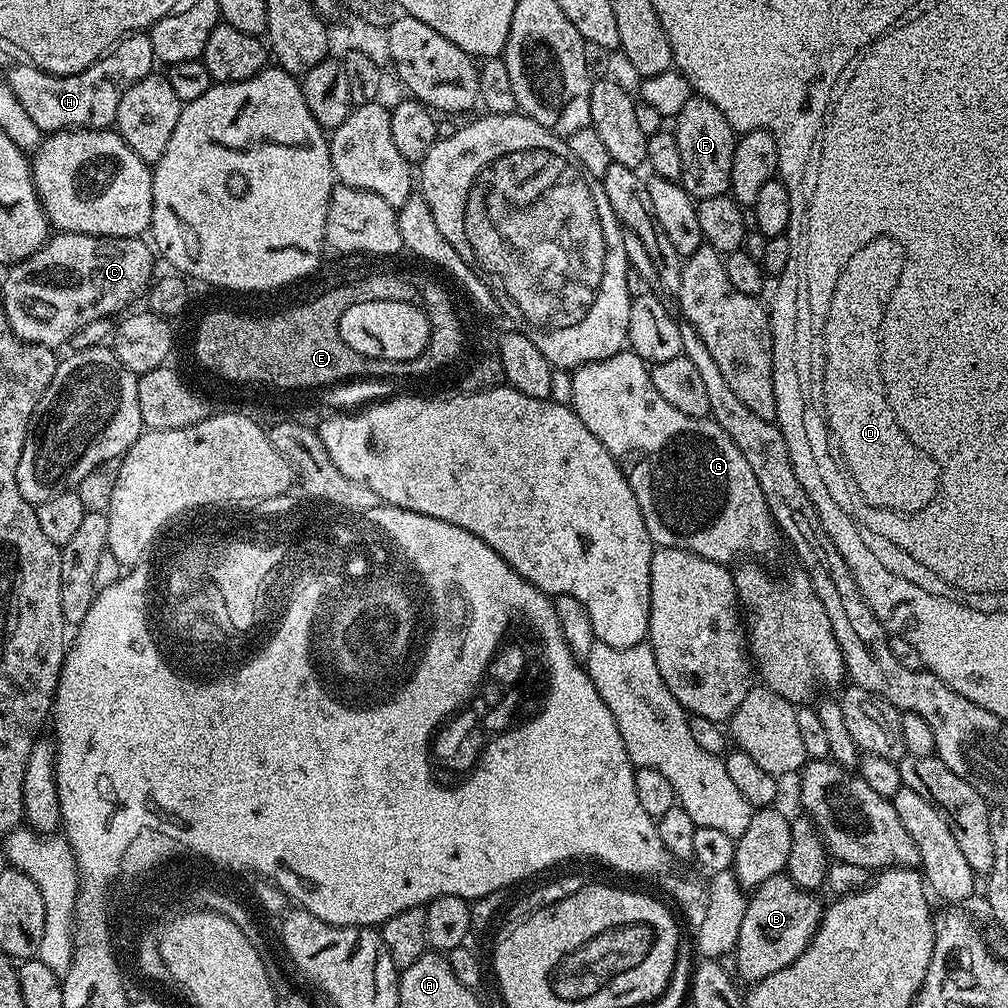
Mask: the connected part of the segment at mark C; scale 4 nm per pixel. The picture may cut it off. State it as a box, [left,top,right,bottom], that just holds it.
[4,232,154,349]

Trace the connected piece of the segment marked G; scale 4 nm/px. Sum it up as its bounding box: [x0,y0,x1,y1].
[570,350,782,566]

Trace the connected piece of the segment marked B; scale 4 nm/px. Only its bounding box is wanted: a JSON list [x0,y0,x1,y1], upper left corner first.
[734,874,822,982]

